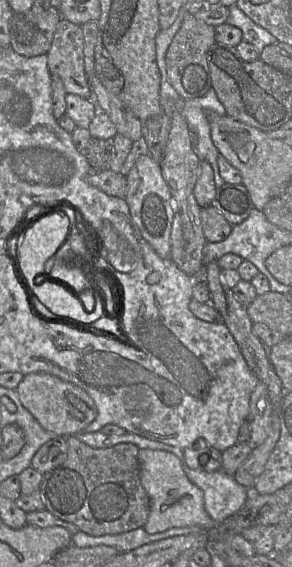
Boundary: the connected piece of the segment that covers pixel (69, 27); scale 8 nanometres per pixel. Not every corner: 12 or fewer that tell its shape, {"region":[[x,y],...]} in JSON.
{"region":[[58,23],[48,69],[67,93],[91,98],[81,25]]}

